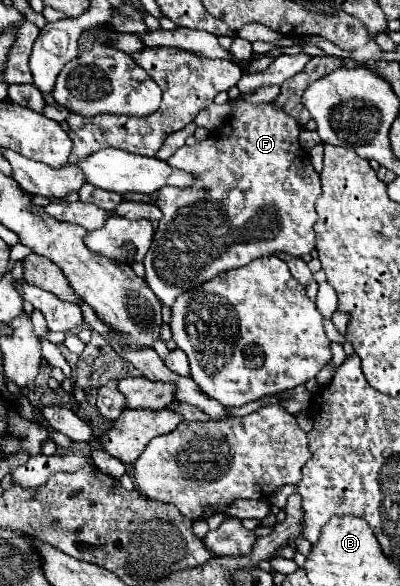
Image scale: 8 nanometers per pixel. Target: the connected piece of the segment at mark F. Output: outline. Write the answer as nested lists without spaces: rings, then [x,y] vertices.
[[[263,86],[261,90],[253,92],[249,98],[239,98],[239,104],[235,106],[233,114],[235,114],[235,124],[227,124],[219,130],[219,136],[217,134],[211,134],[207,140],[203,142],[197,142],[195,146],[181,146],[171,158],[167,158],[167,164],[173,166],[173,168],[179,168],[179,170],[185,170],[193,176],[193,184],[191,186],[185,186],[185,188],[175,188],[175,186],[163,186],[159,190],[159,198],[157,198],[157,208],[163,212],[163,218],[159,220],[159,226],[155,230],[155,236],[153,236],[153,244],[143,260],[145,264],[145,282],[149,284],[149,288],[153,290],[153,294],[161,300],[163,306],[171,308],[177,300],[179,294],[187,292],[189,288],[195,288],[207,280],[213,280],[215,276],[223,274],[223,272],[229,272],[233,268],[241,268],[245,264],[249,264],[251,260],[255,258],[261,258],[261,256],[269,256],[269,254],[277,254],[277,252],[285,252],[289,256],[303,256],[303,254],[309,254],[311,250],[315,250],[315,244],[317,244],[317,236],[315,236],[315,230],[313,230],[313,224],[317,222],[317,212],[315,212],[315,202],[317,198],[321,196],[321,180],[319,176],[315,174],[313,170],[313,164],[309,160],[309,154],[303,152],[303,148],[299,146],[299,132],[301,132],[301,126],[295,122],[295,118],[291,118],[289,114],[285,112],[279,112],[275,110],[269,102],[273,102],[279,94],[279,86]]]

